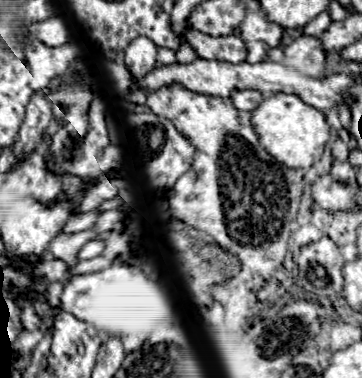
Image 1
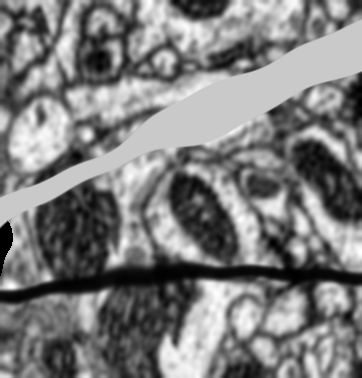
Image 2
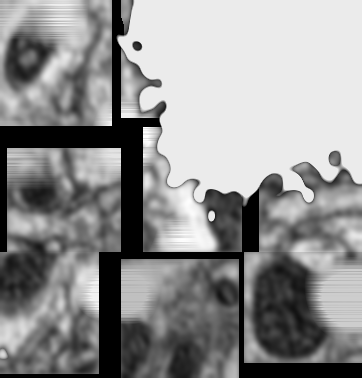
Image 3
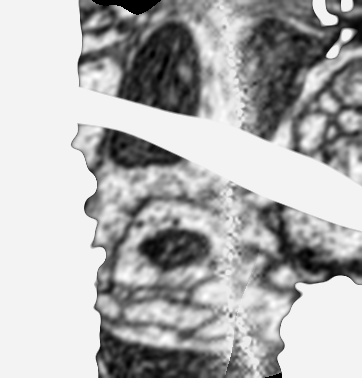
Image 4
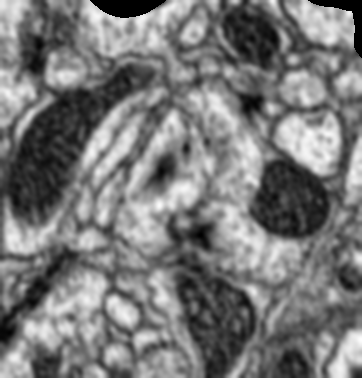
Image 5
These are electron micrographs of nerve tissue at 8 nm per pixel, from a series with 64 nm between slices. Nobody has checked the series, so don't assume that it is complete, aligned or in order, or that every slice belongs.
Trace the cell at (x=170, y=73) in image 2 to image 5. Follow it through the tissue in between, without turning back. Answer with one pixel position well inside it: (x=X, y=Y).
(x=193, y=31)

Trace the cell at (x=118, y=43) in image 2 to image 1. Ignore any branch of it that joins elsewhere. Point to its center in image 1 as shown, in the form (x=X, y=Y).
(x=231, y=50)

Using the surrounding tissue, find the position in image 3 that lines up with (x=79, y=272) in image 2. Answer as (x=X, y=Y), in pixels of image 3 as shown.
(x=287, y=349)

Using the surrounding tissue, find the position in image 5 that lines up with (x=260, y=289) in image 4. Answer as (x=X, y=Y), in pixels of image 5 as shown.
(x=55, y=226)

